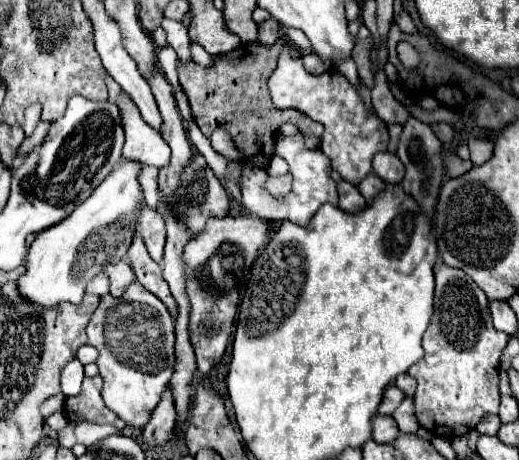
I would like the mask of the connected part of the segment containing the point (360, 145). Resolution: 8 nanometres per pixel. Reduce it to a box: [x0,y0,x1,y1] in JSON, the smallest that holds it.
[268,41,388,185]

